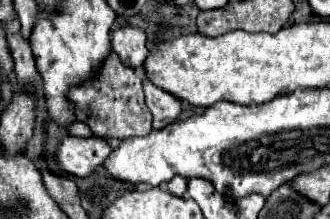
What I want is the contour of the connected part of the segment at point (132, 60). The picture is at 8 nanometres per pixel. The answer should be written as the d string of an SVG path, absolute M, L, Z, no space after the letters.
M122 26L112 34L112 50L128 64L130 68L138 68L144 64L148 56L148 46L146 46L146 34L140 28L134 26Z

